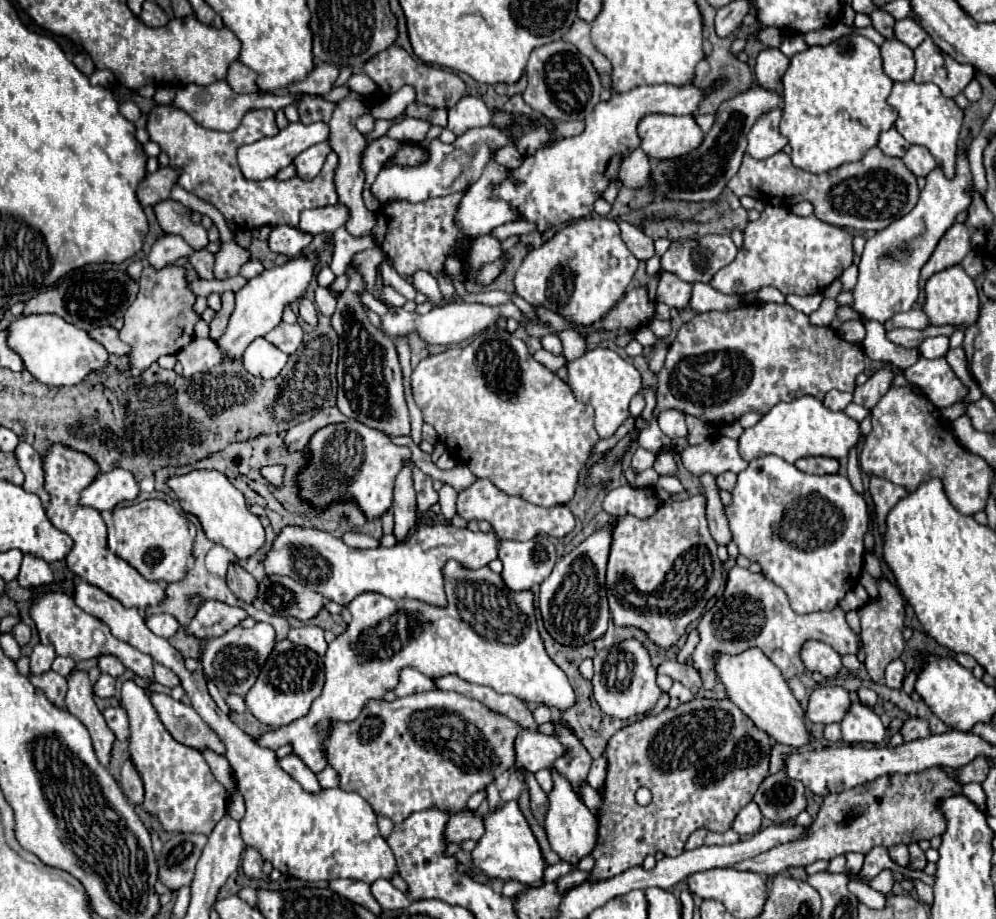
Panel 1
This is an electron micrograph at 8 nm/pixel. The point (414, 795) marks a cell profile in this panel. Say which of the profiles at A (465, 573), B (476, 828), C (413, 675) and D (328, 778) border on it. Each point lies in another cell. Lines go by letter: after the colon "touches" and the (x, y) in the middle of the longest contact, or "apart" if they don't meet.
A: touches (343, 721)
B: touches (457, 811)
C: touches (415, 693)
D: touches (336, 772)

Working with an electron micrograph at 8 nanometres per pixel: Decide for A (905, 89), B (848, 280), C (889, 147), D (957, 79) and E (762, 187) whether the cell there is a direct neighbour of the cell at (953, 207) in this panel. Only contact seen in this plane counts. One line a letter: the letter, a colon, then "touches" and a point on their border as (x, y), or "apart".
A: touches (955, 168)
B: touches (857, 275)
C: apart
D: apart
E: touches (899, 217)

